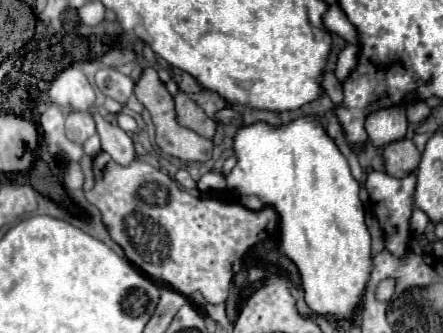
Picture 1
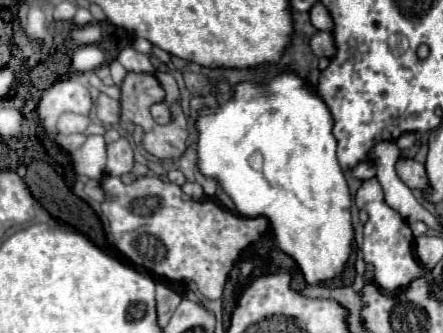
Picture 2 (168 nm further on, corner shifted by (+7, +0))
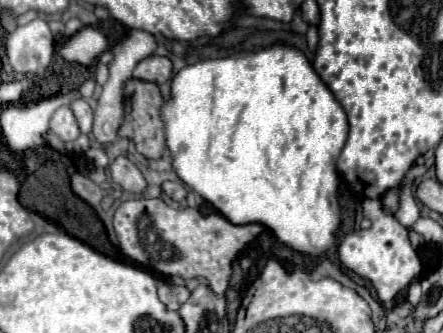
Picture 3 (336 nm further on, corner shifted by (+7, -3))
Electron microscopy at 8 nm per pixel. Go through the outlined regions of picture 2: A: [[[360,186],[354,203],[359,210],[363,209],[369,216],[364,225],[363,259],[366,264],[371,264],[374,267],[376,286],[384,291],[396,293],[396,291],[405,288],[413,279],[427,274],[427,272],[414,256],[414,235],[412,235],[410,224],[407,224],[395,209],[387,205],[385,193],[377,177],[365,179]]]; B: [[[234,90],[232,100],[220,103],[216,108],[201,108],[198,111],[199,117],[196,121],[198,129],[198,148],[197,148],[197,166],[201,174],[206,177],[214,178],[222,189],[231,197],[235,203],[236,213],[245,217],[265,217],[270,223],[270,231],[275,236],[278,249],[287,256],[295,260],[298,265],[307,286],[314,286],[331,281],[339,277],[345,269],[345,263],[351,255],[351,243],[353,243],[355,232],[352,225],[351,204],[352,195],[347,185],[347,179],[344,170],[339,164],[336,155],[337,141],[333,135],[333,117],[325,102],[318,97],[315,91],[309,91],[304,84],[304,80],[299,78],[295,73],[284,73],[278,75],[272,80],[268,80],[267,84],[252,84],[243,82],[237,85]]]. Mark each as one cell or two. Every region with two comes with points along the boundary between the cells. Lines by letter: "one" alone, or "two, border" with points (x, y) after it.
A: one
B: one

